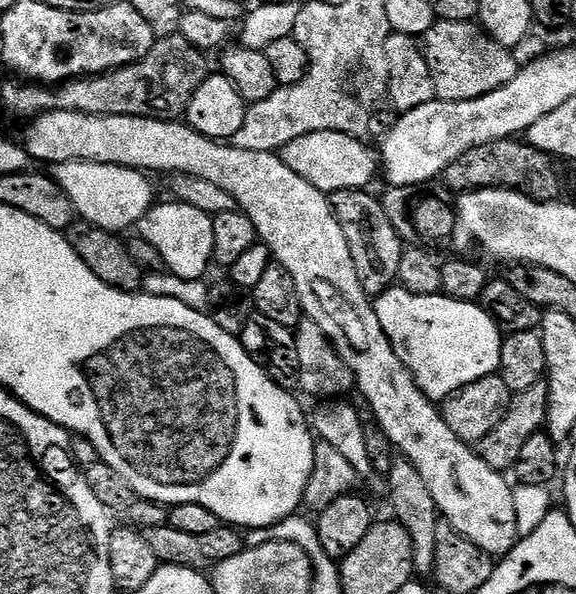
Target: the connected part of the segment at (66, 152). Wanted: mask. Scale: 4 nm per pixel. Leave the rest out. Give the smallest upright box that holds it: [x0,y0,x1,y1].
[22,110,521,558]

